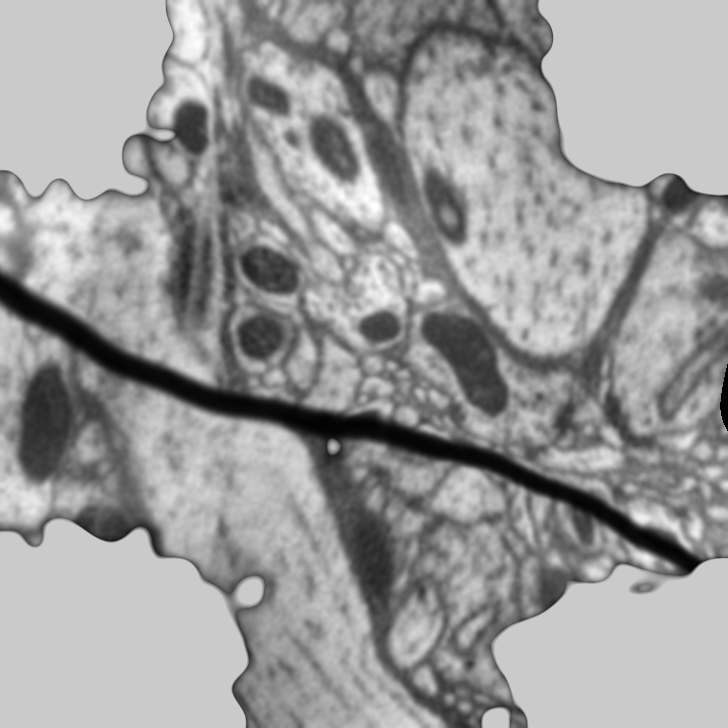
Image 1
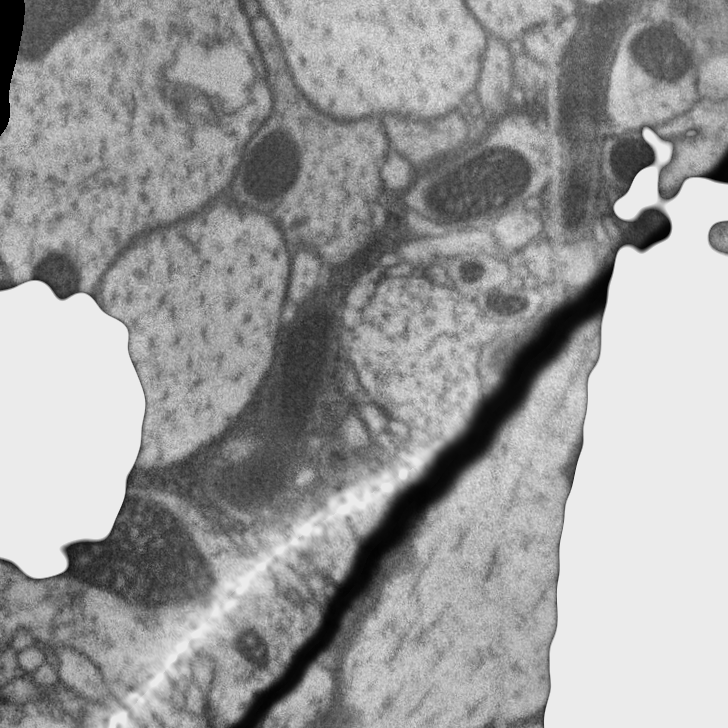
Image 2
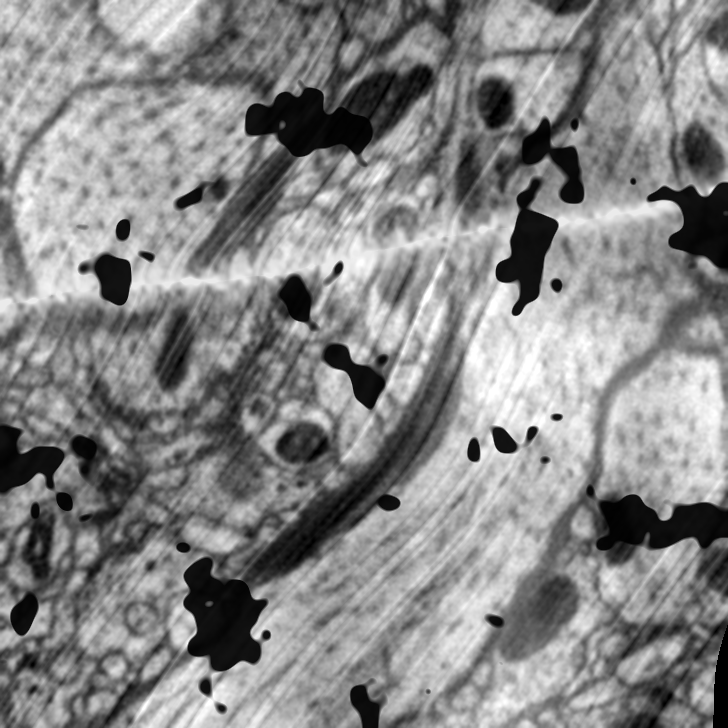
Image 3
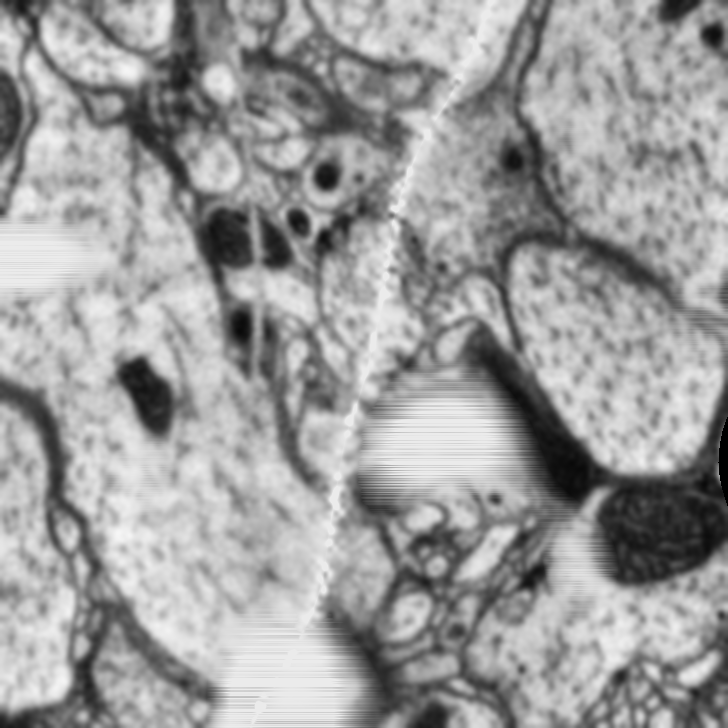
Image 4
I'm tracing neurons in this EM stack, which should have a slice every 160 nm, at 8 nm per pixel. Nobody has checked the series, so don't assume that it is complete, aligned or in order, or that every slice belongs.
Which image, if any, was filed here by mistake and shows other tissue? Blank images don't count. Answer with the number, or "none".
none

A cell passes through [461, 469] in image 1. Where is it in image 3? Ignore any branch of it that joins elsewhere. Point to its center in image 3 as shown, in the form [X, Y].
[198, 532]

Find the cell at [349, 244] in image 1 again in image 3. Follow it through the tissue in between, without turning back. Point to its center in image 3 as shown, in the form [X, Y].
[373, 174]

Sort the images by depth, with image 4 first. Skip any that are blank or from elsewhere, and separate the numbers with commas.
4, 2, 3, 1

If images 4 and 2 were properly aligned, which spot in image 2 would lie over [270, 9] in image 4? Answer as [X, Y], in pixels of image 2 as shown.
[518, 90]

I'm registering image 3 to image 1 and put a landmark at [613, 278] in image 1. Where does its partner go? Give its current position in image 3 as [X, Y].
[44, 223]

